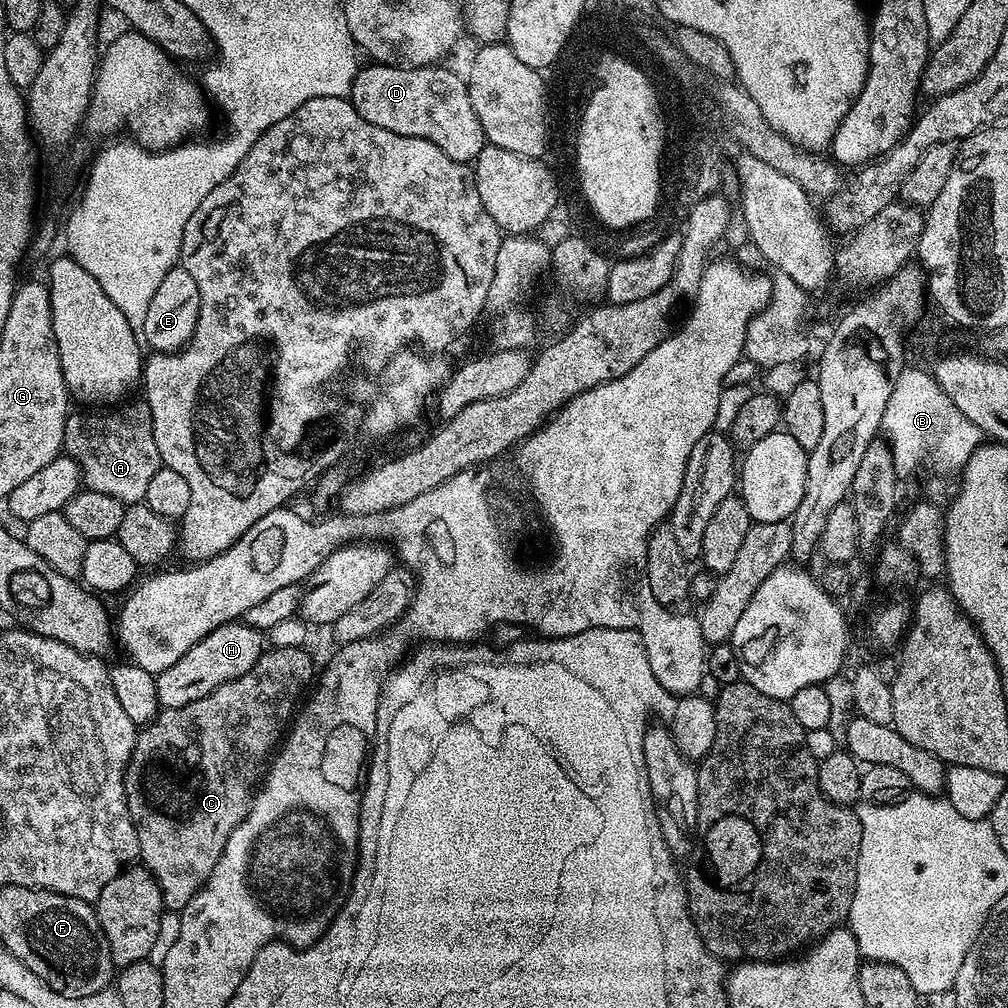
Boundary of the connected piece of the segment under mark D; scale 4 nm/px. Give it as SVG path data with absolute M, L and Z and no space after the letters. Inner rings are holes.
M368 64L359 69L352 83L350 97L354 110L366 118L366 122L374 122L374 126L382 126L382 130L394 130L394 134L402 134L410 138L422 138L426 142L434 142L442 154L463 164L475 162L478 154L486 146L482 122L478 122L478 114L474 114L474 106L470 103L468 81L463 75L451 72L444 66L407 66L399 68L396 64Z

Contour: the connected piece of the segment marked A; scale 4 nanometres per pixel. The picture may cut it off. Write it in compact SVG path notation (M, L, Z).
M139 402L140 404L128 404L125 403L123 406L125 408L120 408L117 412L108 412L103 416L103 411L100 410L92 410L92 412L87 416L84 412L76 412L73 411L71 415L69 415L68 421L66 422L66 430L64 431L64 447L63 451L67 453L67 455L71 456L73 460L75 460L76 465L80 467L80 474L83 480L83 483L87 485L91 491L101 492L102 494L110 494L114 498L118 498L119 500L123 500L125 505L134 504L140 501L143 501L144 495L146 494L146 486L150 486L150 478L154 478L154 474L158 469L161 468L160 463L160 451L158 450L158 442L154 442L154 430L152 429L152 414L148 409L147 403Z

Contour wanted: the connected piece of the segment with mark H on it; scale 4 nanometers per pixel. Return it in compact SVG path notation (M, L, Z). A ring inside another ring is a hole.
M243 622L222 624L212 633L206 634L200 642L191 646L174 666L156 676L161 709L198 702L198 698L206 698L206 694L218 690L218 686L242 678L242 674L249 672L258 662L260 655L266 651L264 636L261 629L251 628Z

